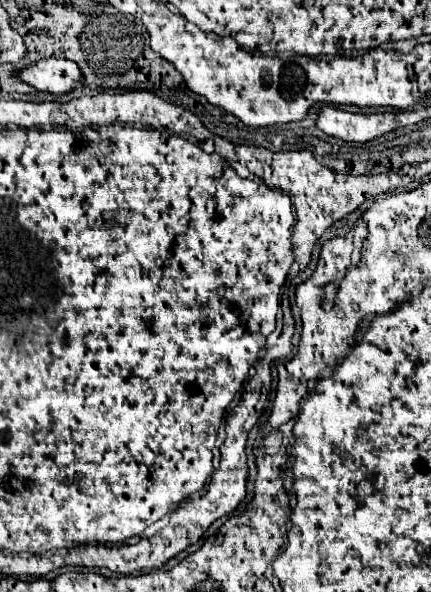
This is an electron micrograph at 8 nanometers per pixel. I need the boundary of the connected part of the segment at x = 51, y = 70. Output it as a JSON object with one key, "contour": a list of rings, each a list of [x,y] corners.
{"contour":[[[48,58],[22,70],[20,78],[40,92],[64,96],[74,88],[74,84],[82,80],[82,74],[80,74],[78,64],[72,60]]]}

